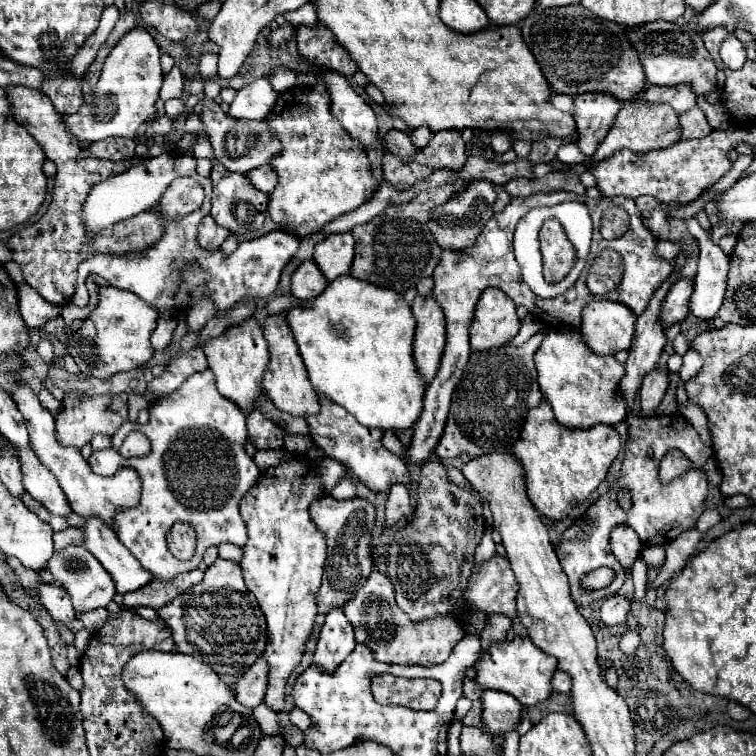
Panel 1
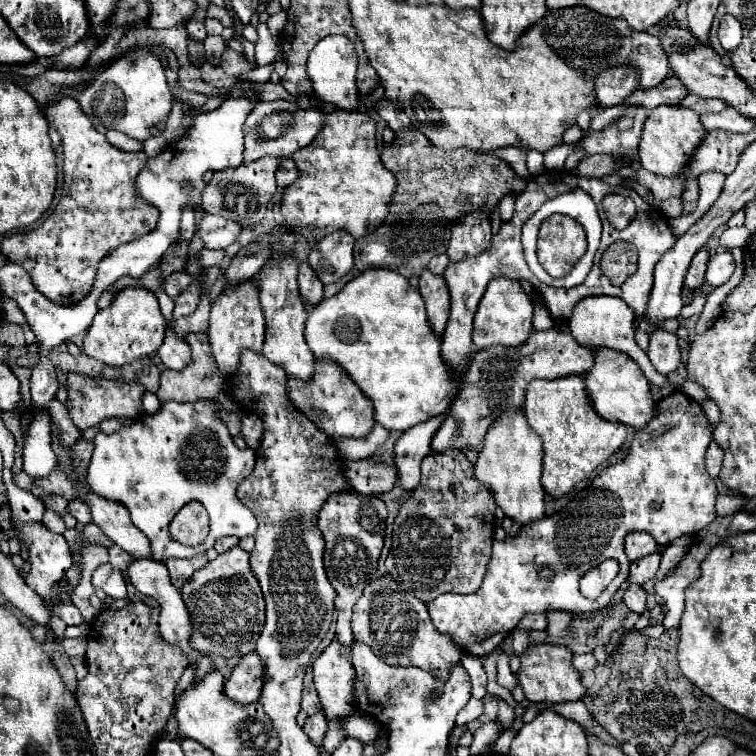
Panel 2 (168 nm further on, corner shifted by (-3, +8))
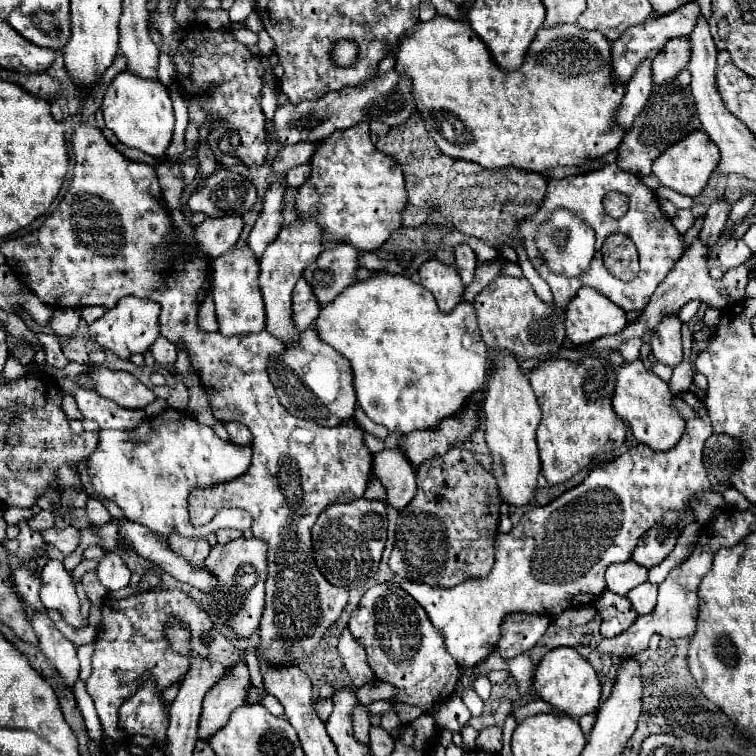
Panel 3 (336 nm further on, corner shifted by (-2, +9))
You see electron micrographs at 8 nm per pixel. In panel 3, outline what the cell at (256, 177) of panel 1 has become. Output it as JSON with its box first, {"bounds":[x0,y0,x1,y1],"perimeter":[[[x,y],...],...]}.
{"bounds":[285,164,311,188],"perimeter":[[[305,164],[305,166],[295,166],[295,168],[291,168],[291,170],[285,174],[285,184],[287,184],[289,188],[299,188],[299,186],[309,178],[309,174],[311,174],[311,166],[309,166],[309,164]]]}

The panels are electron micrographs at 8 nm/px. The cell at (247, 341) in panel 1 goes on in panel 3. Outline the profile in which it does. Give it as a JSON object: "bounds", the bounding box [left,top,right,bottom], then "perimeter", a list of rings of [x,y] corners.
{"bounds":[211,250,265,336],"perimeter":[[[229,250],[211,262],[211,294],[215,300],[215,314],[219,332],[223,336],[243,336],[257,334],[265,328],[265,308],[261,300],[261,290],[257,284],[259,264],[257,258],[247,250]]]}

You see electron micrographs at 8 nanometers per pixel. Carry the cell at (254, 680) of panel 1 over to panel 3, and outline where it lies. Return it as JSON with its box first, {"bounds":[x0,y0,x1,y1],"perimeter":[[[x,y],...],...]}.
{"bounds":[199,654,251,740],"perimeter":[[[245,654],[241,660],[227,670],[225,678],[221,678],[203,700],[203,712],[199,720],[199,738],[205,740],[205,736],[211,736],[217,732],[231,716],[231,712],[247,702],[247,692],[251,686],[251,676],[247,668]]]}

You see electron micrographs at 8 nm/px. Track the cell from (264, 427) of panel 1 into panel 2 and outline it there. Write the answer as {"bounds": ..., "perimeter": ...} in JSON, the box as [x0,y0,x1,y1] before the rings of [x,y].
{"bounds":[240,413,262,449],"perimeter":[[[246,413],[246,415],[242,417],[240,435],[244,437],[244,441],[248,443],[250,449],[258,449],[260,439],[262,439],[262,419],[260,419],[258,415]]]}

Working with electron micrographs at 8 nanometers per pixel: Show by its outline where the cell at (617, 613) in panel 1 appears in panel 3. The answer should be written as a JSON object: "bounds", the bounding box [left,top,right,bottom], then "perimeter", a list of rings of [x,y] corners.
{"bounds":[627,582,657,614],"perimeter":[[[643,582],[641,586],[635,586],[629,594],[627,600],[631,602],[631,606],[635,608],[637,614],[649,614],[655,608],[655,600],[657,600],[657,586],[651,582]]]}

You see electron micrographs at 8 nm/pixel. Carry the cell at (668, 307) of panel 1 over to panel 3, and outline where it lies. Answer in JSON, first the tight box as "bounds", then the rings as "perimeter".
{"bounds":[699,198,729,250],"perimeter":[[[719,198],[717,202],[713,202],[709,206],[709,210],[707,210],[707,218],[705,218],[703,230],[699,232],[699,240],[709,250],[715,248],[715,244],[721,238],[721,232],[725,228],[725,220],[727,220],[727,212],[729,212],[729,206],[727,206],[727,200],[725,198]]]}

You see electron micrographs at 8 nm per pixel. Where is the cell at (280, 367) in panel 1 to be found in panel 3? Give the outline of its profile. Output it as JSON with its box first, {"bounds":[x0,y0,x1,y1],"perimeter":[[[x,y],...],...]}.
{"bounds":[259,220,321,346],"perimeter":[[[295,220],[289,224],[285,230],[279,232],[279,236],[273,240],[273,244],[267,246],[263,256],[259,258],[259,288],[263,292],[263,302],[265,302],[265,326],[267,332],[281,338],[285,346],[293,346],[299,340],[299,330],[293,320],[293,306],[291,306],[291,292],[295,282],[301,278],[303,270],[317,260],[321,252],[321,232],[319,226],[313,220]]]}

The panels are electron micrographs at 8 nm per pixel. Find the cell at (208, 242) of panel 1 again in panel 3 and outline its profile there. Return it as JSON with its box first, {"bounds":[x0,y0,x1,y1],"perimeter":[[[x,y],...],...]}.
{"bounds":[195,216,243,258],"perimeter":[[[239,216],[205,218],[199,226],[195,226],[197,248],[209,258],[217,258],[235,246],[241,230],[243,220]]]}

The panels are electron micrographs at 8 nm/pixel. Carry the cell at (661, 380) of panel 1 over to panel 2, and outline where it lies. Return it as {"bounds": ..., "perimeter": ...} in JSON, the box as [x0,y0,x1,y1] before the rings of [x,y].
{"bounds":[646,327,680,375],"perimeter":[[[658,327],[654,333],[650,333],[650,343],[648,343],[646,355],[650,357],[650,361],[658,373],[668,375],[668,373],[676,371],[680,365],[678,337],[674,333],[668,333],[662,327]]]}

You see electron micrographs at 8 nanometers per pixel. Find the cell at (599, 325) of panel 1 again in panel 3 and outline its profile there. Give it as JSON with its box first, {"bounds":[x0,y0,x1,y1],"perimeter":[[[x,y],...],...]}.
{"bounds":[567,288,627,344],"perimeter":[[[581,288],[567,306],[567,338],[573,344],[589,344],[601,336],[617,334],[627,324],[627,314],[593,288]]]}

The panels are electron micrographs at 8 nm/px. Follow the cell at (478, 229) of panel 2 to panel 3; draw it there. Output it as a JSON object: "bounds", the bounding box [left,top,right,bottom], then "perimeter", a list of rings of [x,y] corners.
{"bounds":[455,244,477,284],"perimeter":[[[467,244],[455,246],[455,268],[457,268],[457,272],[465,284],[469,284],[473,280],[475,266],[477,266],[475,252]]]}

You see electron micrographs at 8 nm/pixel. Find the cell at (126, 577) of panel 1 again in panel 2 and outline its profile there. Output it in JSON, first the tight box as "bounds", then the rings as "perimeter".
{"bounds":[128,559,214,681],"perimeter":[[[136,559],[130,569],[128,569],[128,577],[130,577],[130,583],[142,593],[142,595],[148,595],[152,599],[156,599],[160,603],[160,635],[166,643],[182,649],[182,653],[188,657],[188,663],[196,669],[196,675],[192,681],[202,681],[210,671],[214,671],[214,663],[208,655],[204,653],[198,653],[192,645],[190,645],[190,633],[192,633],[192,621],[190,621],[190,615],[188,615],[188,609],[184,605],[184,599],[182,599],[182,593],[180,589],[176,589],[172,583],[170,583],[170,577],[168,577],[168,569],[164,563],[160,561],[152,561],[152,559]]]}

